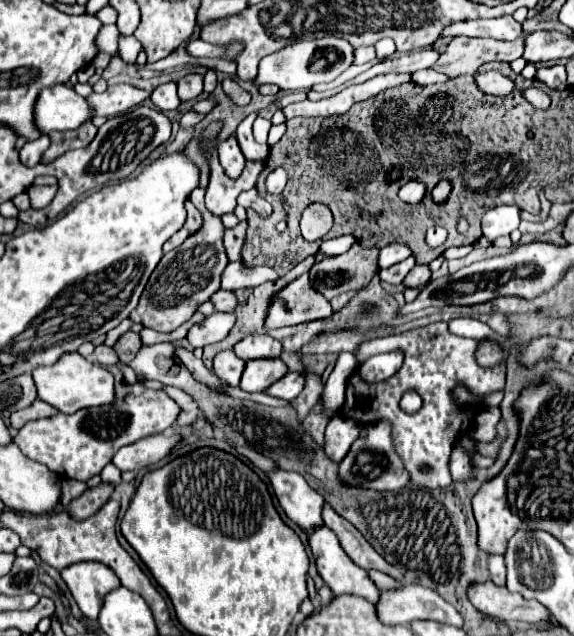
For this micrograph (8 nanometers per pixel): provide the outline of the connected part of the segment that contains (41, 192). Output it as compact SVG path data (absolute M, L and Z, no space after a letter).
M32 185L28 189L28 195L30 195L34 209L46 207L54 199L56 193L58 193L58 185Z

